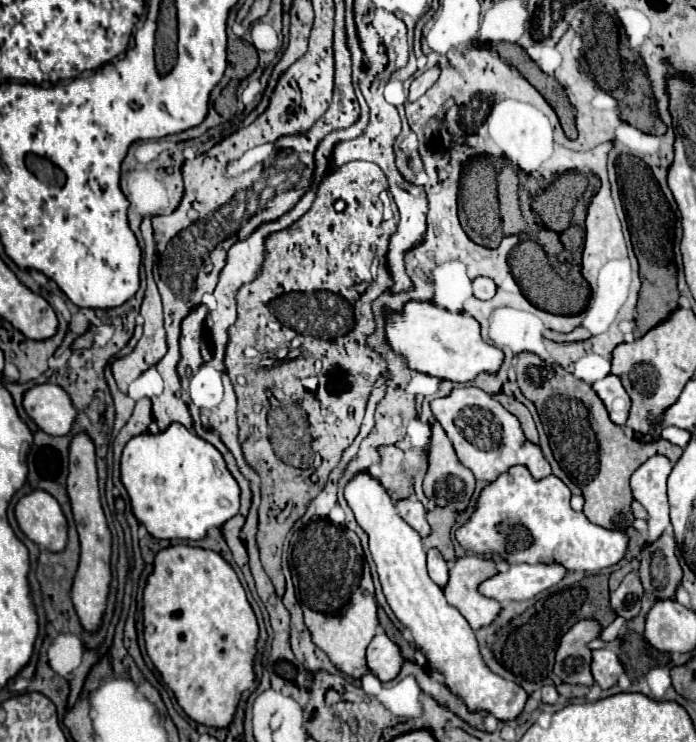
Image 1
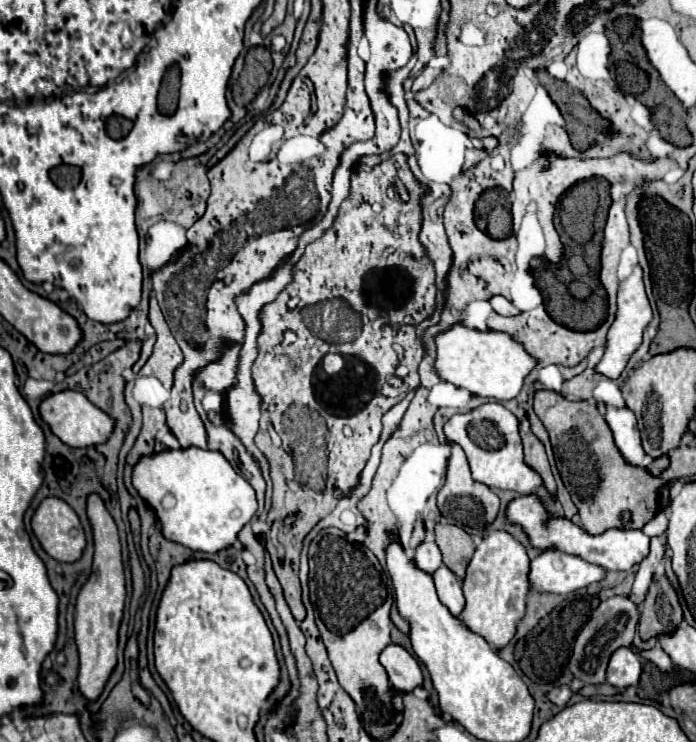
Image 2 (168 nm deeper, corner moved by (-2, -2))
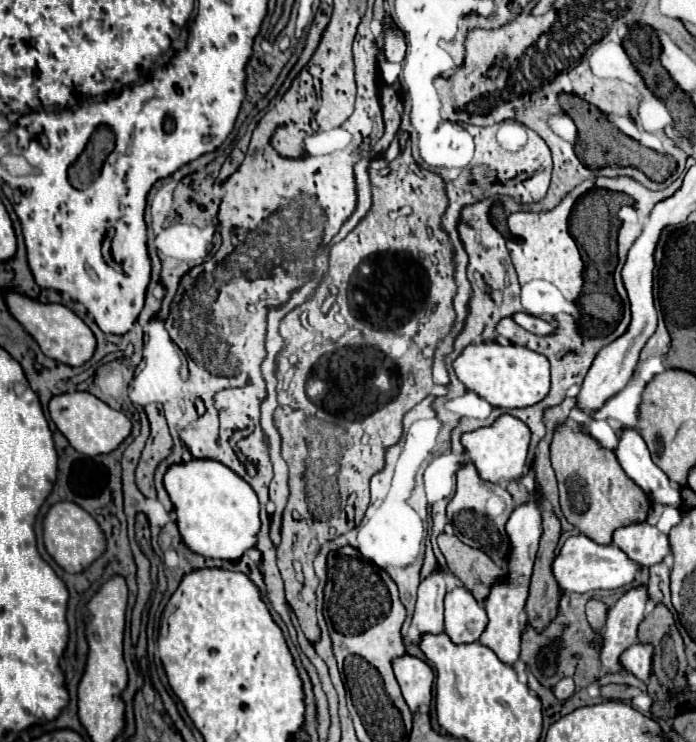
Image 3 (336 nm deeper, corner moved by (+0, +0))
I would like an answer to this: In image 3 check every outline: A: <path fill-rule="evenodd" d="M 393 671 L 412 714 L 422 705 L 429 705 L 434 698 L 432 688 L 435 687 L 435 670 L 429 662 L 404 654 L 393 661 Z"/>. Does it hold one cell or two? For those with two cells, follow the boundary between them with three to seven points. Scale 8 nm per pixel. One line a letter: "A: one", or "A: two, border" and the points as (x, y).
A: one

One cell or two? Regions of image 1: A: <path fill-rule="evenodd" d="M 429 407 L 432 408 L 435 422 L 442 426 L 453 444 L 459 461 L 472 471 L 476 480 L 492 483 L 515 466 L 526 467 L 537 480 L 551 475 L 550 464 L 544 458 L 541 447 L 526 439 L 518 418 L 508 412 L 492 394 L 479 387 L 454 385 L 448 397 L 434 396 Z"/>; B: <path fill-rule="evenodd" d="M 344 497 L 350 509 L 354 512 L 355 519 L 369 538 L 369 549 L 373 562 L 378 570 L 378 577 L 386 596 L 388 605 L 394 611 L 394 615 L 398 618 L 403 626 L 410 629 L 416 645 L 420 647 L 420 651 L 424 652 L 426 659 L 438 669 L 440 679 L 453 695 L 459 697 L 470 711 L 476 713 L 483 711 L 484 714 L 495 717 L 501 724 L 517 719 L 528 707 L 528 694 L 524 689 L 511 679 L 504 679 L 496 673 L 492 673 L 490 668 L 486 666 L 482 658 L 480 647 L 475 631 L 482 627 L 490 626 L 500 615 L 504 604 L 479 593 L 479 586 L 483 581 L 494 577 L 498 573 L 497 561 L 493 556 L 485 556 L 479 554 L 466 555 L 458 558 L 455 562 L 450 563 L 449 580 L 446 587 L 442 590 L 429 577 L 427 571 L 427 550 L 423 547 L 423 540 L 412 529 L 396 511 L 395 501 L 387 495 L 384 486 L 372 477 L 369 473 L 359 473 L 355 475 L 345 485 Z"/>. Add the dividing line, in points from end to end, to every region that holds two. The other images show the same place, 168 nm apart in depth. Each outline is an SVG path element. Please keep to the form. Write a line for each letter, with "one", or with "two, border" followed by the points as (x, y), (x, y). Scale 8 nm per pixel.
A: one
B: two, border (443, 590), (445, 599), (466, 619), (474, 631)

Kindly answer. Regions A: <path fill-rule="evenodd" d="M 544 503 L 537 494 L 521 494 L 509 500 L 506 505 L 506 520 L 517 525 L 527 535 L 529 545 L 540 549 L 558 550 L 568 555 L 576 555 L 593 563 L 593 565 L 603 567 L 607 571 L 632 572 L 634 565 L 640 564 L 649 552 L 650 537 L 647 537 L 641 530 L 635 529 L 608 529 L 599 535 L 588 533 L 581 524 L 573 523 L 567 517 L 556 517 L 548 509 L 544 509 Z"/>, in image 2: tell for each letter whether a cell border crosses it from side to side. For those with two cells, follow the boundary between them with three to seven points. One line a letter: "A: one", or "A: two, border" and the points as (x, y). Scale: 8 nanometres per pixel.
A: one

